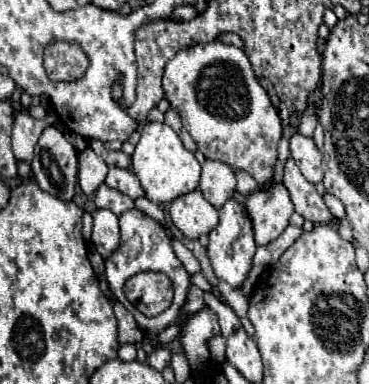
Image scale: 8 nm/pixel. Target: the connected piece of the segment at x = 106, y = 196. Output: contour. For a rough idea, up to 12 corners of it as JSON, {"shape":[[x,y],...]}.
{"shape":[[103,185],[97,189],[97,209],[119,217],[133,209],[133,199]]}

